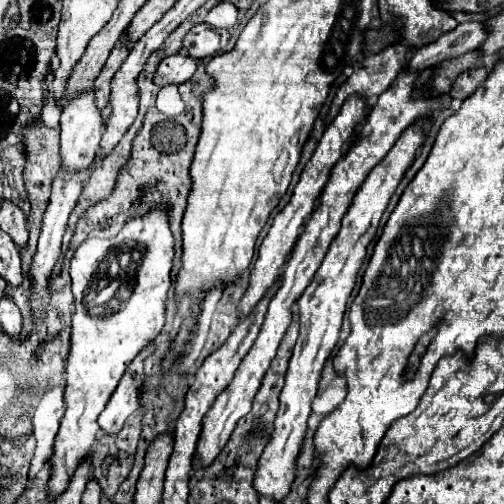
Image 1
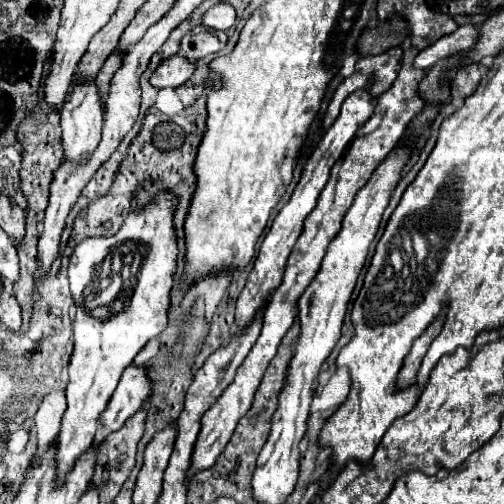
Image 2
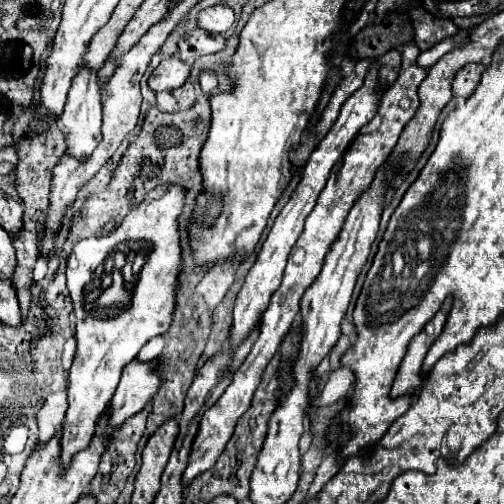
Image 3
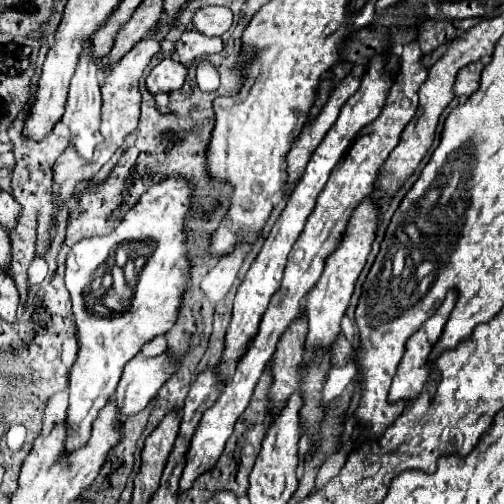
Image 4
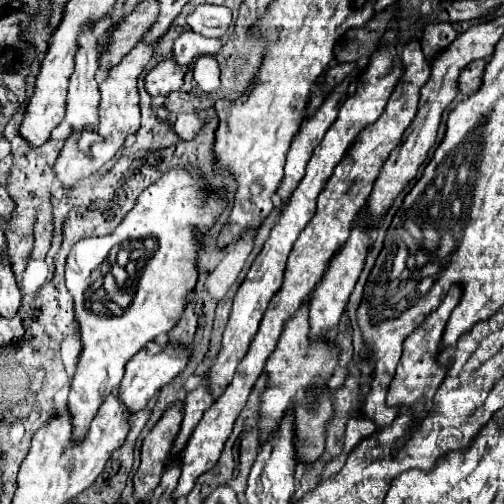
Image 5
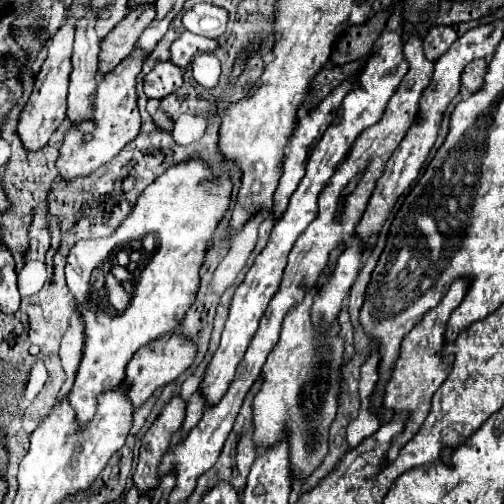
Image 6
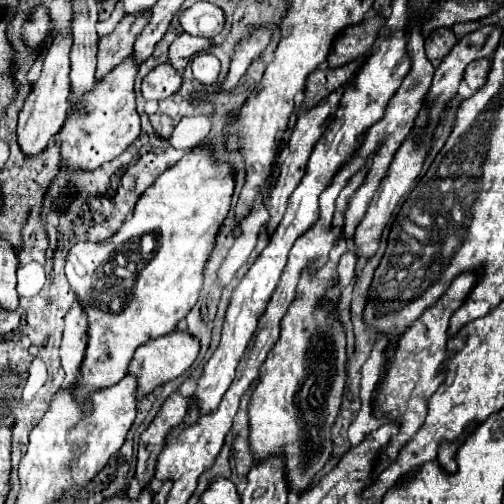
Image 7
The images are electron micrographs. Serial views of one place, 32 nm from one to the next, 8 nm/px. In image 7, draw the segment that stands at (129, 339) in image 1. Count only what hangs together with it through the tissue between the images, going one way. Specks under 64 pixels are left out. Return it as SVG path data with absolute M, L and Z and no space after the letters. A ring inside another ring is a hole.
M196 148L194 152L186 154L178 164L160 174L150 188L146 188L130 218L126 218L126 222L112 238L102 242L84 240L76 242L70 248L70 254L66 258L66 278L88 318L88 346L74 388L74 402L80 406L84 416L92 414L90 396L94 392L100 392L100 388L110 388L112 384L118 384L126 376L126 372L130 376L136 376L138 388L134 394L140 402L158 386L178 378L194 364L200 344L192 334L176 328L198 300L198 292L202 288L202 268L214 248L218 226L230 210L232 192L234 180L230 168L224 164L216 164L204 148Z

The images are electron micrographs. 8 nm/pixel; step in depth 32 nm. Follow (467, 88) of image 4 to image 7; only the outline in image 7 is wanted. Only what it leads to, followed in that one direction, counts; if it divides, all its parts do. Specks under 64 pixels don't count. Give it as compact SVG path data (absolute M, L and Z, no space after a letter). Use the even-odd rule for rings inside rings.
M480 58L480 60L474 60L472 64L468 64L468 68L464 72L464 82L470 86L472 92L476 92L484 84L488 70L490 70L488 58Z

